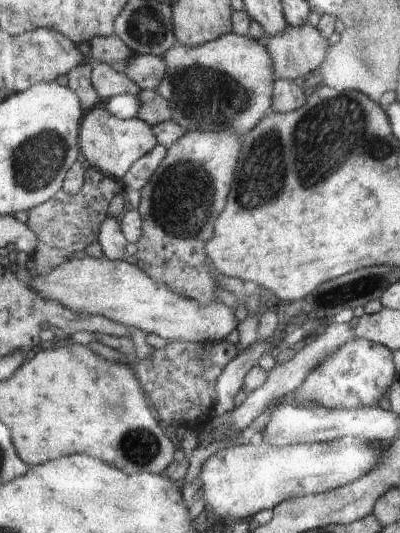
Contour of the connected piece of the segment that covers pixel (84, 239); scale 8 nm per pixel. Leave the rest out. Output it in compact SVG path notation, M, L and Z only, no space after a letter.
M86 166L84 182L77 195L70 195L60 189L46 203L31 209L26 224L39 237L38 247L32 254L32 259L36 263L33 274L46 276L64 264L74 252L92 248L92 244L98 242L98 226L106 220L108 204L119 193L120 186L116 180L108 178L102 171L96 172L92 167Z

